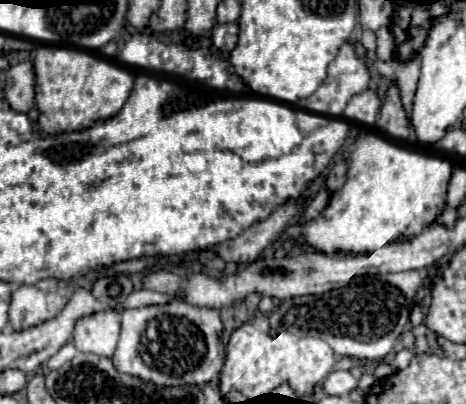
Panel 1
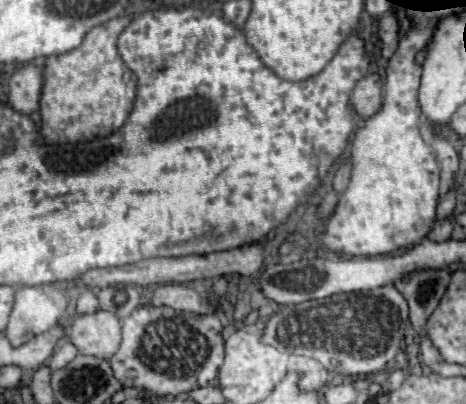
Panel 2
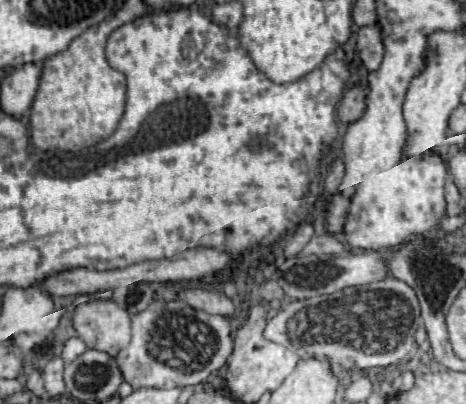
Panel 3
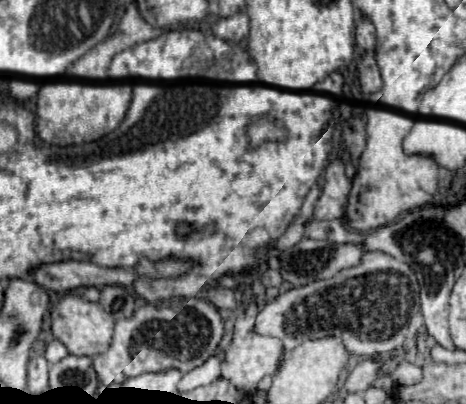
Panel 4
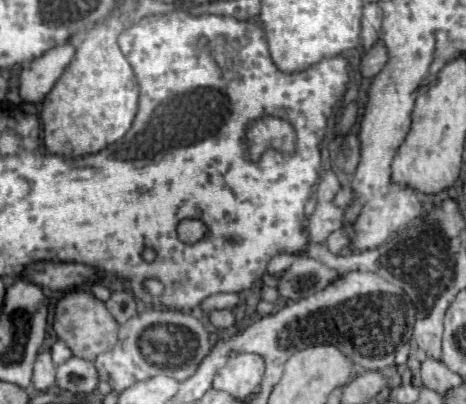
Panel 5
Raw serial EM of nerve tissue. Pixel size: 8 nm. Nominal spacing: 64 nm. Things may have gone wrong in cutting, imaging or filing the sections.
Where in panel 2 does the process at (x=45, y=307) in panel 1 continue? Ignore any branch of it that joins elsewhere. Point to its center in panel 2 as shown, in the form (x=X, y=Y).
(x=36, y=309)

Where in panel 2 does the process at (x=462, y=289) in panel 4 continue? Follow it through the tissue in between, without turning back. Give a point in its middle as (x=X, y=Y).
(x=459, y=328)

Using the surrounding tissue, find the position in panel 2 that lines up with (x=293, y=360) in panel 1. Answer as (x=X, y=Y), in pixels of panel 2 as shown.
(x=286, y=372)

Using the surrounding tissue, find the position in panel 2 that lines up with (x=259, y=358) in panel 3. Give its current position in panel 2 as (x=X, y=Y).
(x=248, y=363)

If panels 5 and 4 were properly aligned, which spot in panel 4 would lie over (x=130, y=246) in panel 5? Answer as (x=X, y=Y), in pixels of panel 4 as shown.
(x=124, y=245)

